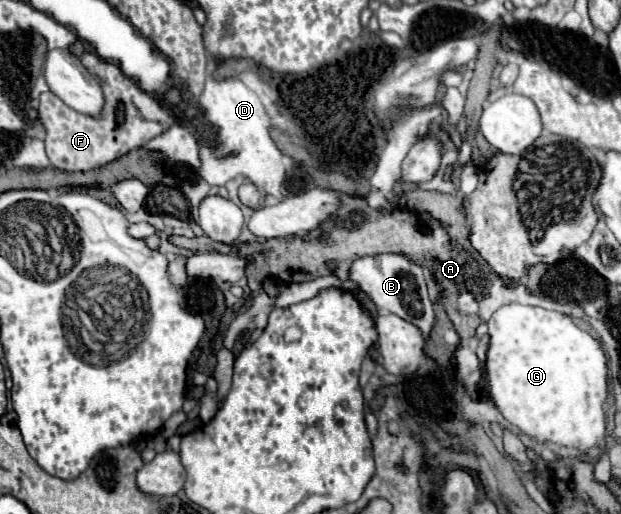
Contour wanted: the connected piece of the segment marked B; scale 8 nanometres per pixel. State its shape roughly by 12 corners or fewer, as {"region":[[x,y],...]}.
{"region":[[399,254],[365,256],[349,280],[383,314],[435,326],[425,270]]}

